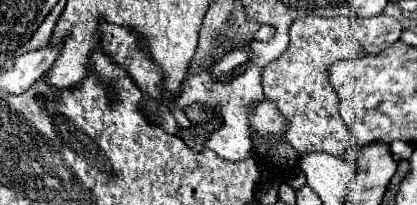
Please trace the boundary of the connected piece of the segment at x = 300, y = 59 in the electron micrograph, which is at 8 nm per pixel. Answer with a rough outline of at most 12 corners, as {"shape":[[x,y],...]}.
{"shape":[[303,17],[261,71],[301,157],[351,145],[325,65],[361,57],[349,17]]}

